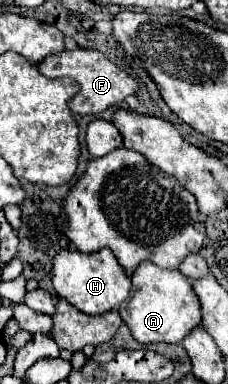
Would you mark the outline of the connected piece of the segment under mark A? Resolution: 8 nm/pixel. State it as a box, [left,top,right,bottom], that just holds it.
[127,262,201,344]

